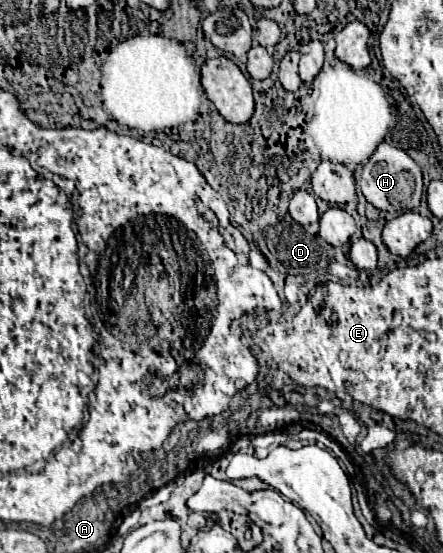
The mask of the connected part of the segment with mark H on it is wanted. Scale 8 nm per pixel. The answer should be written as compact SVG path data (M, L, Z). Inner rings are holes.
M380 144L368 164L362 168L360 178L360 190L364 198L378 210L400 214L406 210L414 210L420 204L422 198L422 172L420 166L400 148L394 148L390 144Z

